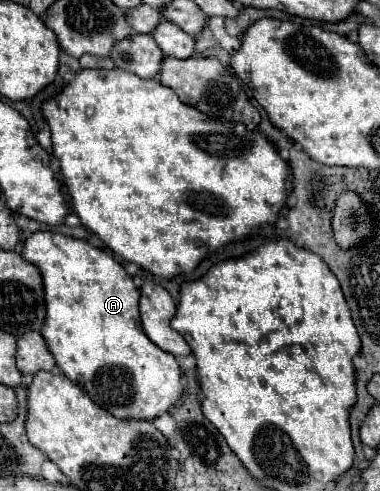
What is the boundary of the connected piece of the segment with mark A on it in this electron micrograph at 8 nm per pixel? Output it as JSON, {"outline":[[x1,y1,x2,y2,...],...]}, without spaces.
{"outline":[[51,231,33,233,25,241,25,249,21,255,37,265,43,273,47,301,47,321,43,325,43,337,63,375,83,385,97,405,119,419,147,421,159,417,161,413,167,413,171,407,177,405,183,395,181,369,177,365,177,359,147,341,147,335,139,325,141,291,139,287,135,287,125,267,113,259,113,255,93,247,85,239,73,239]]}

